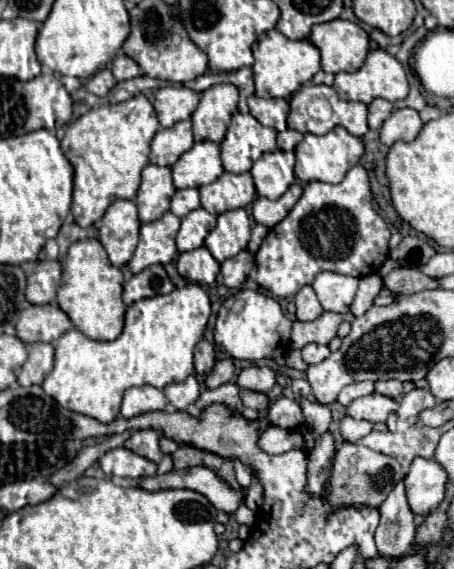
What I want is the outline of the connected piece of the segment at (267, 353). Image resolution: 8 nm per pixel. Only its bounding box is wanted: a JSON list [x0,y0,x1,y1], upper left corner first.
[215,290,291,362]

